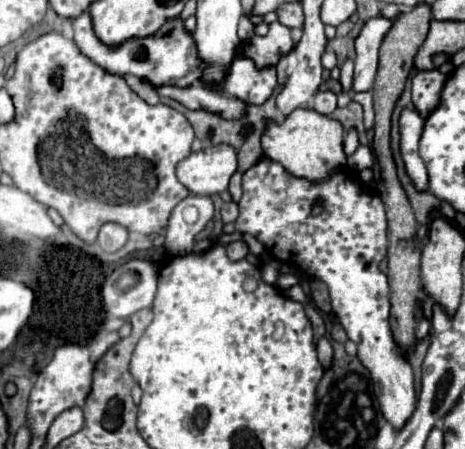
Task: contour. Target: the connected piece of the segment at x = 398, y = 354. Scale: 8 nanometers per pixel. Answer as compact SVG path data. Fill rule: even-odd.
M263 157L251 169L243 173L243 197L239 201L239 217L235 221L237 231L255 235L267 251L279 259L299 265L303 271L319 277L327 283L331 295L331 307L339 317L341 327L345 329L347 337L357 345L359 361L369 369L375 395L379 399L381 411L385 419L395 427L401 429L411 417L415 409L415 387L413 387L413 371L403 355L401 345L395 341L391 327L389 327L389 283L387 275L379 271L381 259L387 255L387 217L385 207L377 193L363 193L363 185L359 179L351 179L349 171L335 171L331 179L323 183L309 183L303 179L291 177L279 163L269 161ZM315 201L323 201L321 215L311 215L311 205Z

